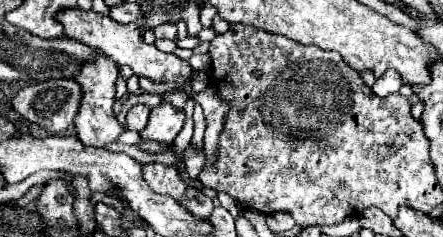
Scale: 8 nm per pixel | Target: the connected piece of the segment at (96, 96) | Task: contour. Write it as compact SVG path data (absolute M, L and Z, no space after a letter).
M98 52L98 58L88 64L84 64L84 68L80 70L80 74L76 76L76 82L82 86L84 98L80 104L80 112L74 120L78 138L82 140L82 144L86 146L94 146L94 148L104 148L108 144L118 142L118 136L126 130L124 124L118 122L116 114L112 112L114 106L114 96L116 96L116 78L118 78L118 66L114 60L110 60L108 56L104 56L102 52Z

